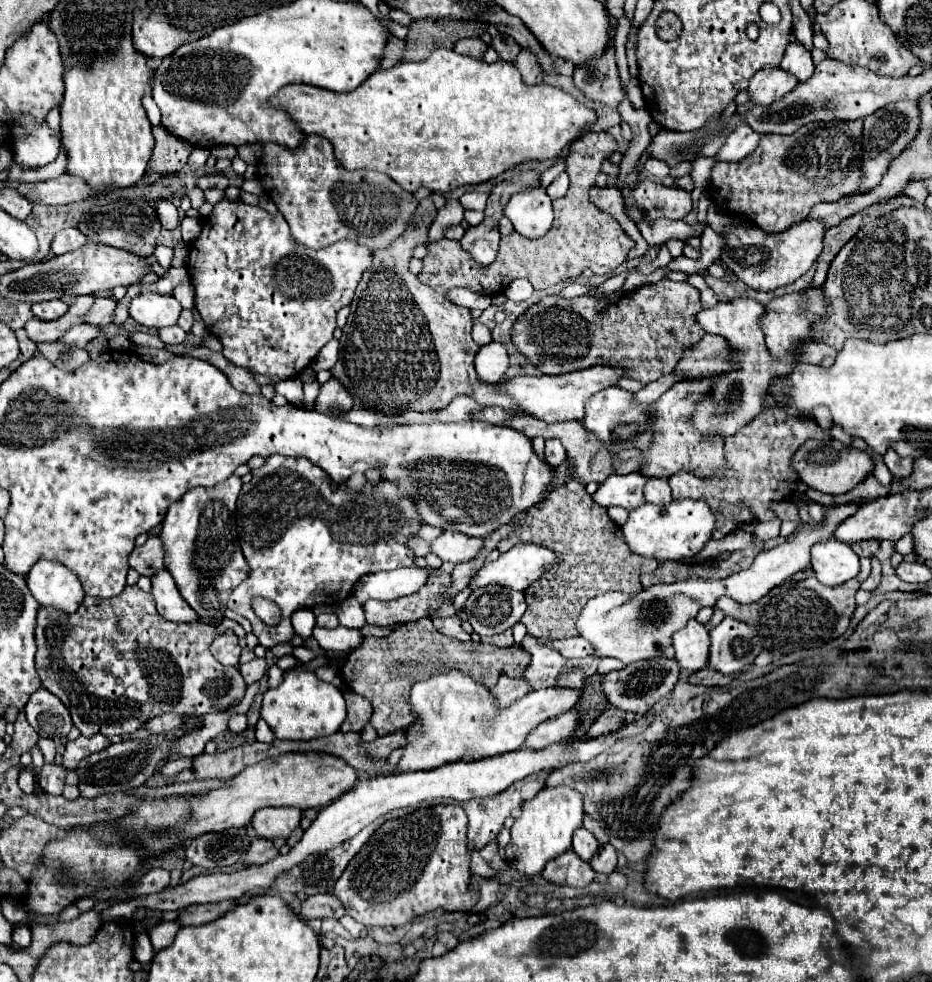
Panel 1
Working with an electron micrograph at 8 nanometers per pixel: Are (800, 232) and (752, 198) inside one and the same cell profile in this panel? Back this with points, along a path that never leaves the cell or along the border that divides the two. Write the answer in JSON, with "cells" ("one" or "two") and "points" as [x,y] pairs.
{"cells":"two","points":[[735,221],[755,224],[767,233],[780,233],[785,229],[790,229],[791,225],[808,218]]}

